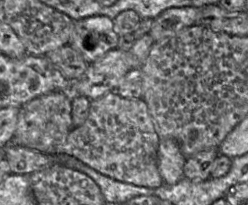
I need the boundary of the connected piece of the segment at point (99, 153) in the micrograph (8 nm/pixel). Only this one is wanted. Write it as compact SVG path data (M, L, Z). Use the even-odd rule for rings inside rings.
M114 91L92 100L86 121L74 127L66 138L42 138L37 152L72 156L117 181L156 189L163 185L158 170L159 141L147 104L142 98L123 98Z

